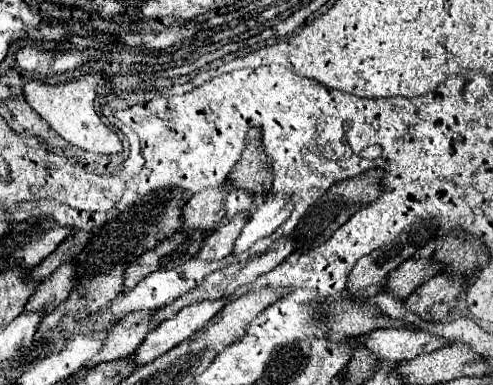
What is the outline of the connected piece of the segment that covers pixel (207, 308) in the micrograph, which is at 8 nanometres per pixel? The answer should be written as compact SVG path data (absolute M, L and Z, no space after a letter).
M230 299L220 301L200 301L198 305L188 305L182 309L182 313L174 315L170 321L162 321L152 333L146 337L146 341L136 349L134 361L138 365L146 365L154 361L156 357L164 355L168 349L176 347L190 335L194 335L198 329L202 329L222 307L226 307Z

